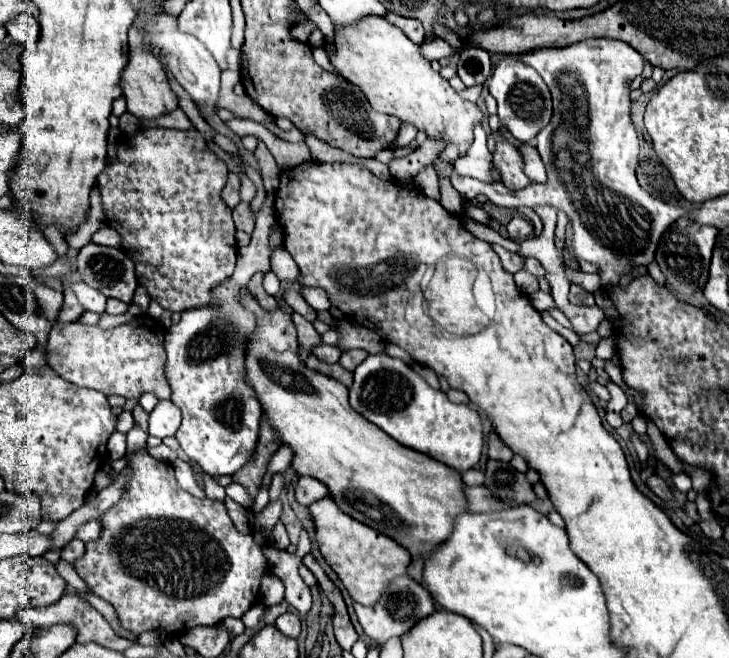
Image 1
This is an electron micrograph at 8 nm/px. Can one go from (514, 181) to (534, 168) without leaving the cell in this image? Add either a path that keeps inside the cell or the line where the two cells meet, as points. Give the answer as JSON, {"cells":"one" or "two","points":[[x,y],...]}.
{"cells":"two","points":[[499,132],[502,139],[506,140],[506,143],[513,144],[521,153],[525,174],[532,183]]}

